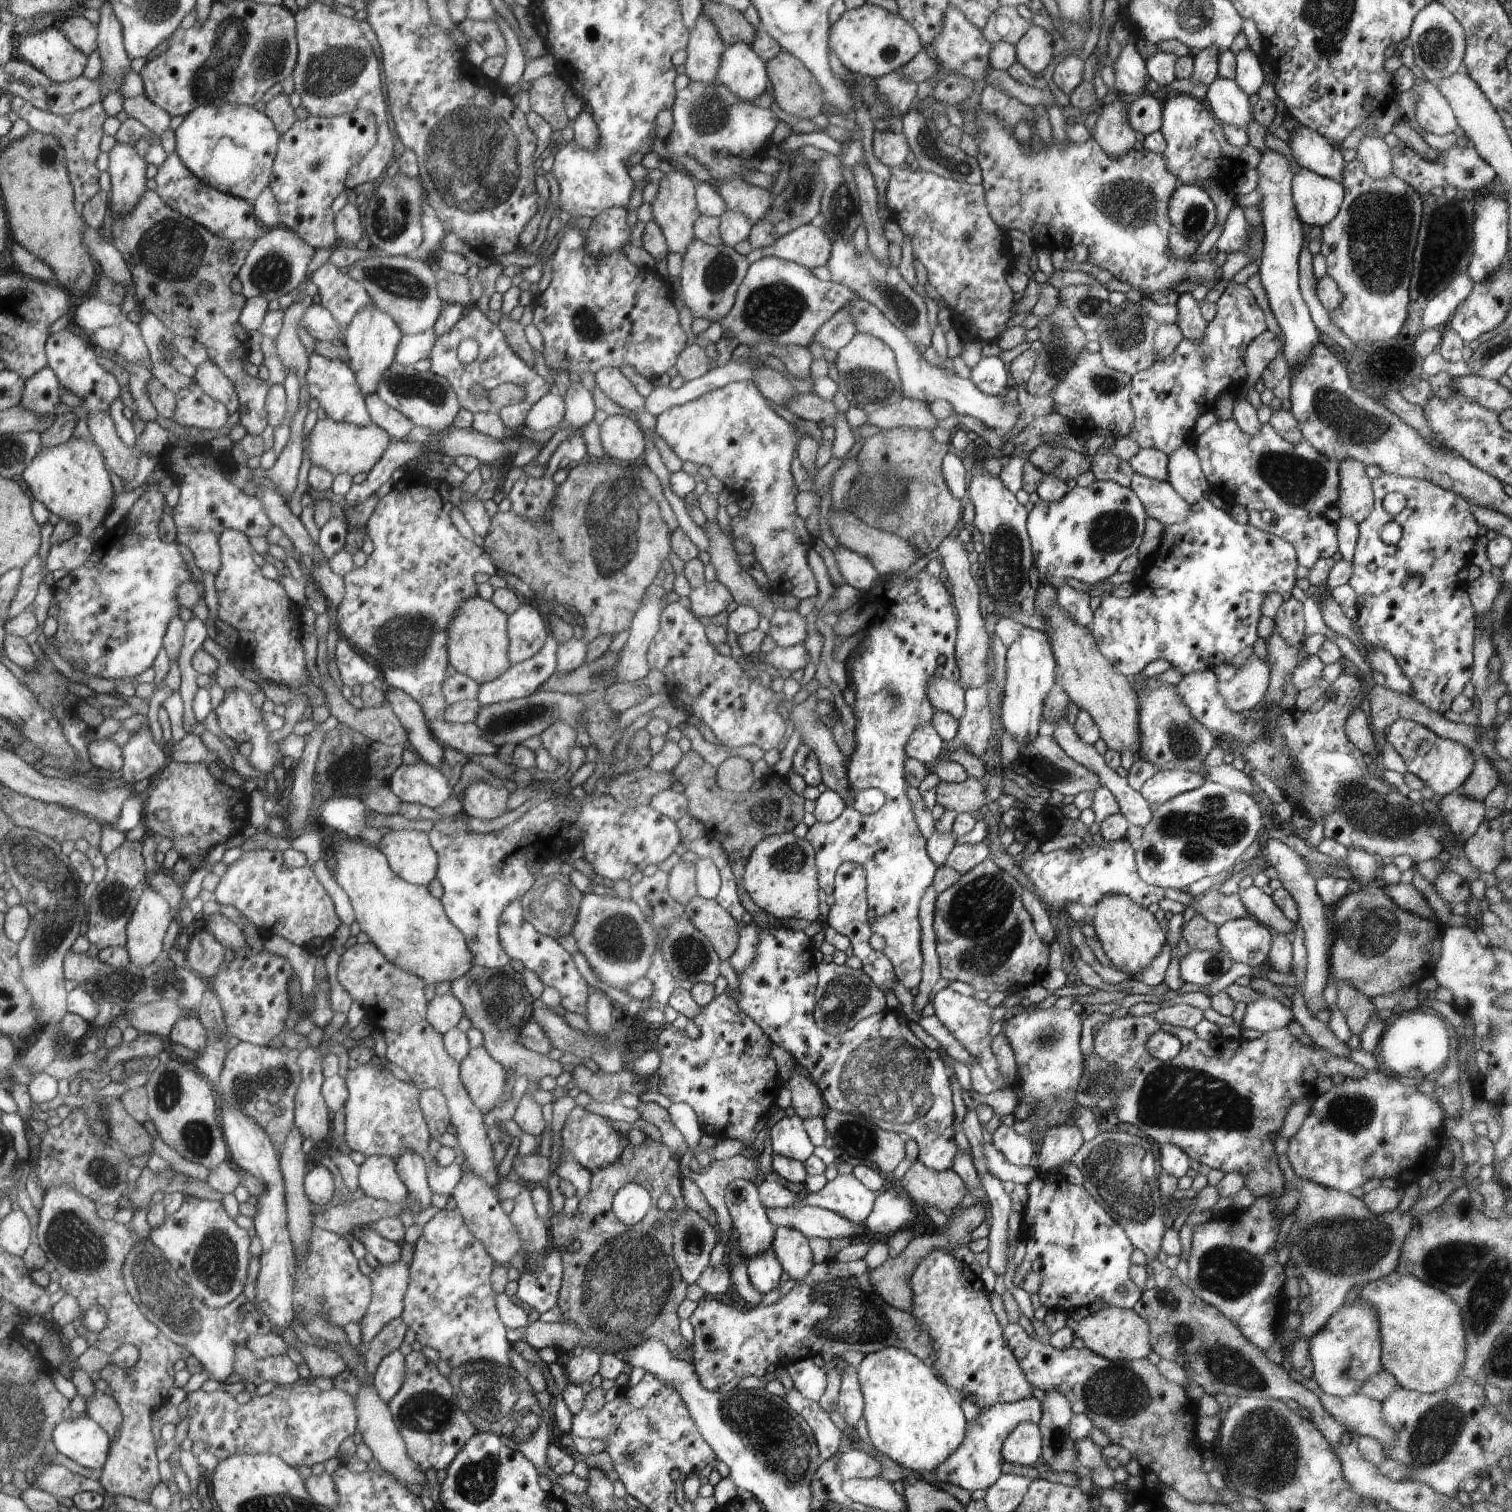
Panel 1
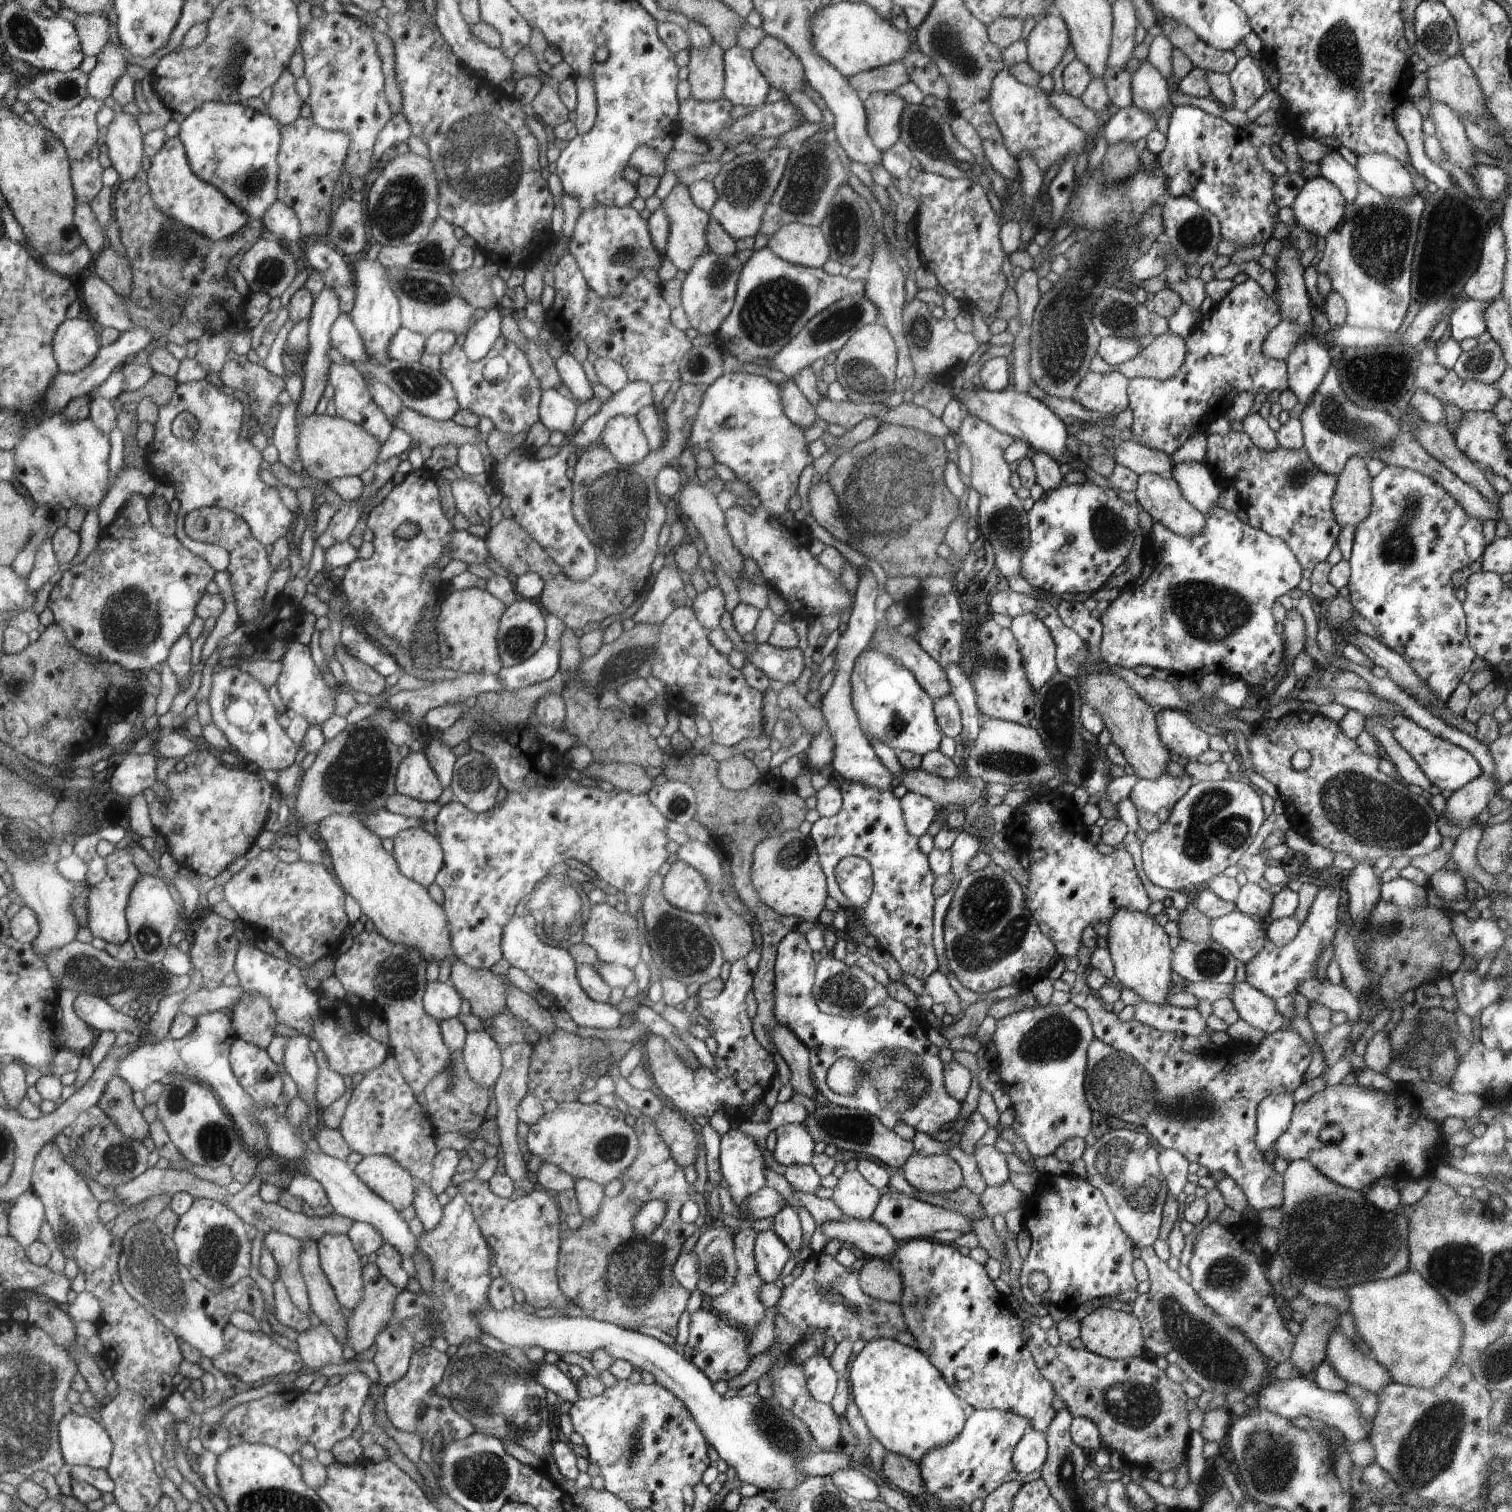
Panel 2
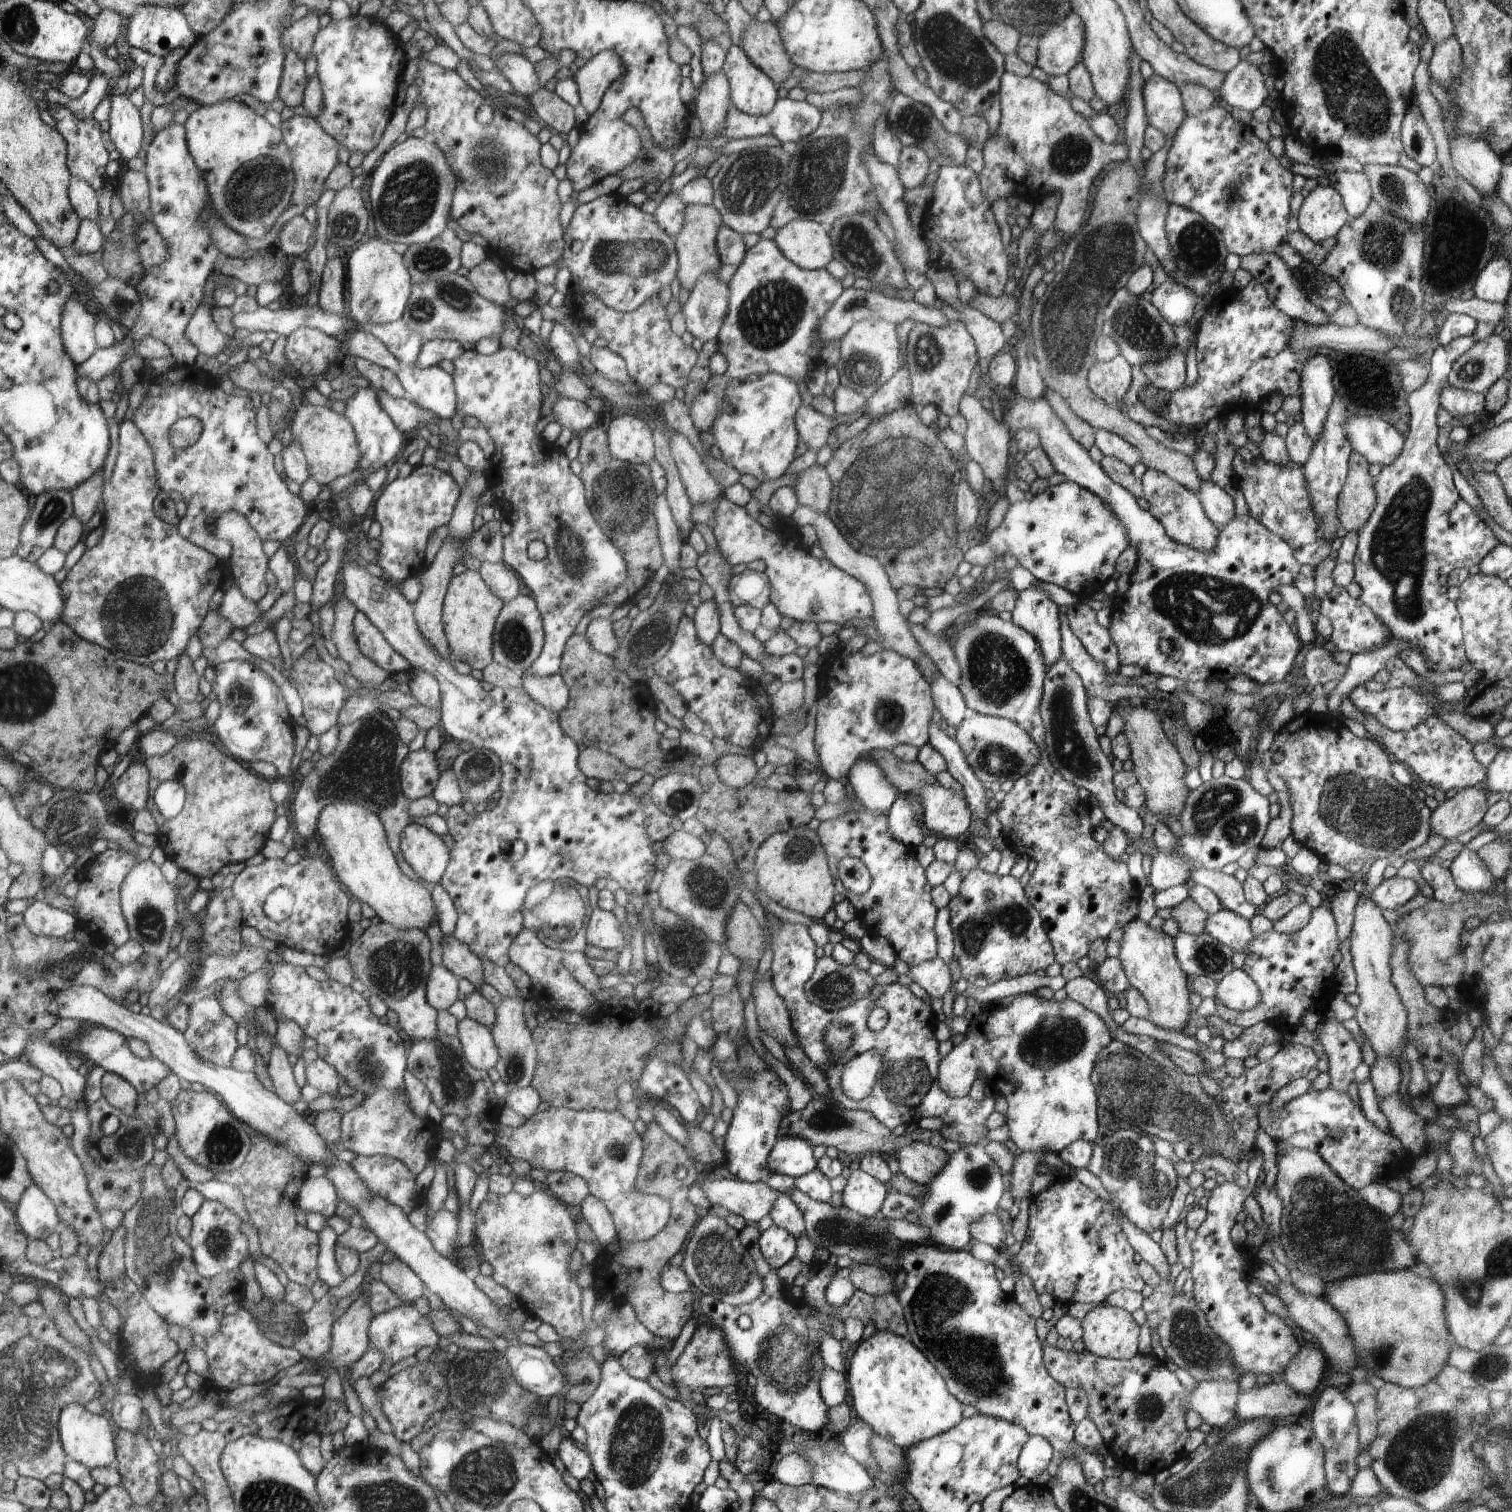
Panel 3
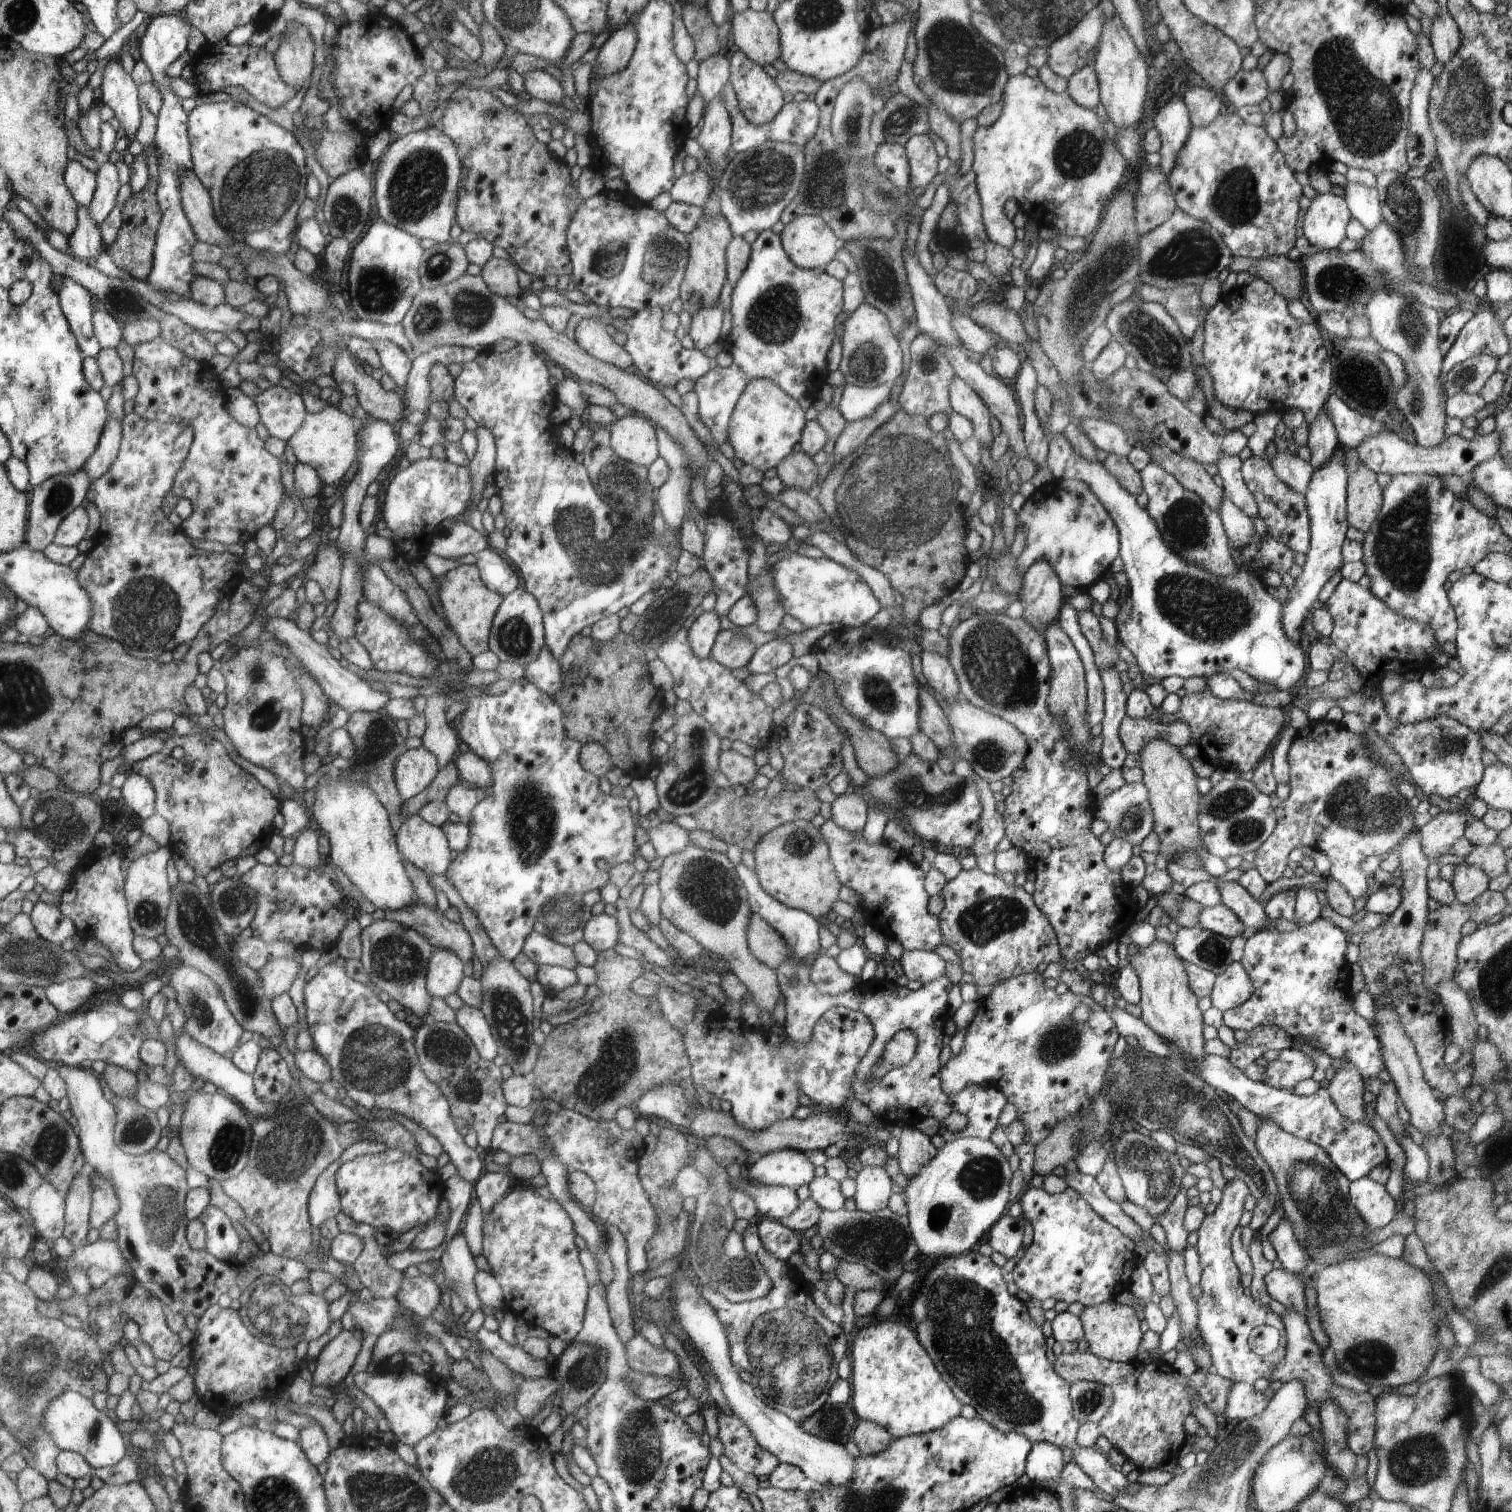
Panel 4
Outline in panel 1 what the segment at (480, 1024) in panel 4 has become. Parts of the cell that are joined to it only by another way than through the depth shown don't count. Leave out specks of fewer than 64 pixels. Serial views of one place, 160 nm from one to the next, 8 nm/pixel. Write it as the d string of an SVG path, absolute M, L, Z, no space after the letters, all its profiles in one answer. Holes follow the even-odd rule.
M482 1046L470 1049L468 1056L462 1060L462 1081L475 1105L483 1110L484 1114L488 1114L501 1104L501 1097L505 1094L505 1089L509 1083L509 1074Z

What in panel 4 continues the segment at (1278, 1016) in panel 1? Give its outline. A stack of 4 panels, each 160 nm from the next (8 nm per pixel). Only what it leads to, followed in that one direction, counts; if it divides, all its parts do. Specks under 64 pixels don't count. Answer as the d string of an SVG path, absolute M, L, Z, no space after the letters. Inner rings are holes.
M1234 961L1221 975L1216 977L1209 996L1211 1004L1224 1012L1244 1004L1254 994L1254 991L1252 979L1243 964Z

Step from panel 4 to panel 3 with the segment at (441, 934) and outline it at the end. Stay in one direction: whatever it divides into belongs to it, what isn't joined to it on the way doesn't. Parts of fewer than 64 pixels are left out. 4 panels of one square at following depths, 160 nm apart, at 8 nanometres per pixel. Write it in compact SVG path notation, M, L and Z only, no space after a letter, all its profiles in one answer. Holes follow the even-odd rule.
M453 935L442 938L442 965L456 974L459 979L466 979L480 991L484 984L483 968L478 956L470 950L470 946Z

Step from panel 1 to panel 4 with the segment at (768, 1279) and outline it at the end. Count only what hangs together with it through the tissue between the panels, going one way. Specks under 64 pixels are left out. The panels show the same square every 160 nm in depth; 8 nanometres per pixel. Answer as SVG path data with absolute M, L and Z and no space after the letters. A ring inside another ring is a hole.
M760 1217L758 1231L763 1245L777 1259L788 1262L791 1255L800 1250L803 1233L782 1225L780 1221Z

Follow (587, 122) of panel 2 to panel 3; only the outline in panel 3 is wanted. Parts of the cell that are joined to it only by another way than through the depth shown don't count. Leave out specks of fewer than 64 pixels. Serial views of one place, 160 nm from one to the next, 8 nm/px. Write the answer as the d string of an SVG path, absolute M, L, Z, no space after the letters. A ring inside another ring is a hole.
M602 50L572 76L578 88L580 104L586 108L589 117L596 113L606 90L614 80L623 76L624 70L626 68L618 52Z

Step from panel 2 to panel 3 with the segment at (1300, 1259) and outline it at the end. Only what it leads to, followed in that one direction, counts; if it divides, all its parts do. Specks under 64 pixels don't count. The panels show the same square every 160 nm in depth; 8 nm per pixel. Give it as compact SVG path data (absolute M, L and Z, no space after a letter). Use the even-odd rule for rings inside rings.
M1288 1148L1288 1150L1282 1150L1280 1154L1277 1154L1277 1166L1278 1166L1278 1180L1276 1180L1275 1188L1276 1194L1280 1196L1280 1200L1283 1202L1283 1216L1281 1219L1282 1222L1282 1232L1280 1232L1280 1244L1284 1248L1284 1252L1286 1252L1286 1258L1288 1258L1288 1262L1294 1266L1294 1264L1298 1264L1298 1270L1303 1274L1312 1276L1318 1276L1321 1278L1326 1286L1330 1285L1332 1282L1336 1282L1336 1280L1342 1280L1342 1278L1351 1278L1352 1276L1357 1276L1358 1274L1370 1274L1373 1271L1380 1270L1401 1270L1404 1268L1415 1269L1415 1266L1418 1262L1415 1260L1415 1255L1413 1254L1413 1249L1411 1245L1407 1241L1407 1236L1403 1234L1401 1230L1395 1230L1392 1228L1391 1223L1389 1222L1389 1218L1384 1217L1384 1214L1380 1214L1376 1212L1376 1210L1372 1210L1364 1200L1362 1200L1362 1196L1360 1196L1359 1192L1354 1190L1343 1182L1340 1179L1340 1176L1332 1170L1330 1166L1326 1162L1324 1162L1324 1158L1320 1157L1320 1154L1317 1154L1315 1151L1300 1149L1300 1148Z

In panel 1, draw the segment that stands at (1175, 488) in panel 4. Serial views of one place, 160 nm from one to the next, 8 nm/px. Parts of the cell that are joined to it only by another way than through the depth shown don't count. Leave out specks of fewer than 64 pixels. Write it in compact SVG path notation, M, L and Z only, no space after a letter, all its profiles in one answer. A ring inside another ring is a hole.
M1134 473L1129 486L1140 499L1148 517L1162 524L1184 522L1190 514L1188 504L1168 481L1159 481Z

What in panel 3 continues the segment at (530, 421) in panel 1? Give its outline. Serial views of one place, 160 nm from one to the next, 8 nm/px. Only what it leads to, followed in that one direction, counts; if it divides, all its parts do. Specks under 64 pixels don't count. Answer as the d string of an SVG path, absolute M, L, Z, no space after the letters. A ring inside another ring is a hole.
M561 395L556 398L552 412L562 429L569 428L574 434L593 427L592 424L598 424L601 420L601 414L596 414L587 404Z

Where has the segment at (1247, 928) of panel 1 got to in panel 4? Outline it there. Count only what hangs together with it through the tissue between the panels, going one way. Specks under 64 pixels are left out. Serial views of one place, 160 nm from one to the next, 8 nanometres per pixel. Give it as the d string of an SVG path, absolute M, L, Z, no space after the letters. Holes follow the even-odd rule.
M1222 902L1219 905L1202 909L1199 914L1199 926L1230 940L1240 936L1246 928L1234 911Z

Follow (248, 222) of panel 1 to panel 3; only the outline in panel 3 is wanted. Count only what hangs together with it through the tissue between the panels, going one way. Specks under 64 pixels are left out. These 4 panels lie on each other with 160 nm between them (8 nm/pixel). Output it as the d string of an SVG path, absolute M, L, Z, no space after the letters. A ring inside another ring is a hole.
M173 121L165 130L155 133L152 144L146 146L146 150L144 172L150 183L152 222L167 243L168 258L135 287L140 296L141 312L136 316L134 326L125 329L124 338L112 347L99 349L93 357L77 366L79 376L86 376L96 383L104 376L113 374L125 360L128 350L144 336L152 336L165 343L171 356L182 362L183 366L195 365L199 351L187 339L184 340L185 330L194 310L200 306L206 281L221 254L218 246L212 244L211 230L203 220L202 212L215 212L215 208L207 191L207 183L188 147L186 128Z

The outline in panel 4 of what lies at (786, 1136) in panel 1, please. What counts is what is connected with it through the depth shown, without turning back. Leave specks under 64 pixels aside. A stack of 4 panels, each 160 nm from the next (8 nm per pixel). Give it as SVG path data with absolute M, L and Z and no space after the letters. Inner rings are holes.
M794 1149L777 1150L761 1157L744 1171L748 1180L760 1182L760 1185L780 1185L798 1189L802 1184L814 1180L815 1166L808 1159L808 1154Z

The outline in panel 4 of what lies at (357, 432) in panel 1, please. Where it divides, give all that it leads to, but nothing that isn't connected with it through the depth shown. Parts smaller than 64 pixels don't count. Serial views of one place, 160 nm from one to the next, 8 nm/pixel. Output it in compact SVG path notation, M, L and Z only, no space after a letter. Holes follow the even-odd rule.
M329 401L318 413L308 413L303 425L287 440L287 444L292 447L298 461L310 465L319 474L323 484L330 486L337 486L338 480L354 464L356 452L359 452L352 416L344 414L333 401Z

